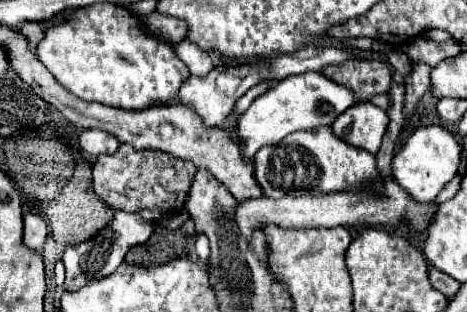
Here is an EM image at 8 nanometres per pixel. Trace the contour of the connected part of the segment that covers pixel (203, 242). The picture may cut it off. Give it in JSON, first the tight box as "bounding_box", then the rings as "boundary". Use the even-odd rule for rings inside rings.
{"bounding_box":[195,234,210,262],"boundary":[[[204,234],[196,236],[195,250],[199,259],[203,262],[207,262],[210,256],[209,240]]]}

